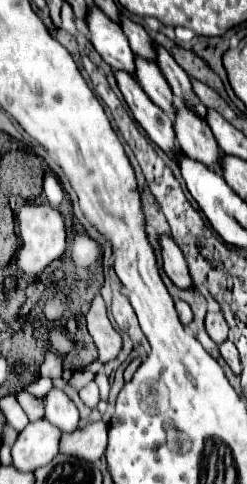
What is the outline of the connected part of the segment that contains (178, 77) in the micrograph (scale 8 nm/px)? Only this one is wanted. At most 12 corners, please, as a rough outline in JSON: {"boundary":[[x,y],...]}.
{"boundary":[[154,42],[158,68],[168,80],[174,100],[186,102],[206,118],[206,106],[192,92],[188,74]]}

